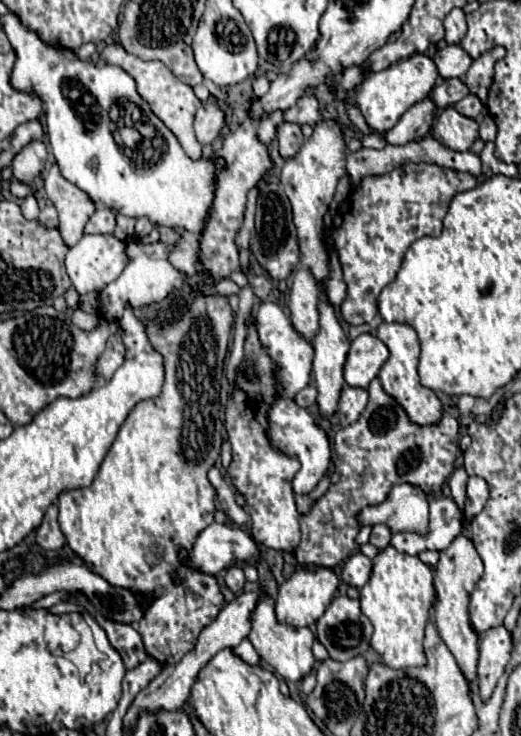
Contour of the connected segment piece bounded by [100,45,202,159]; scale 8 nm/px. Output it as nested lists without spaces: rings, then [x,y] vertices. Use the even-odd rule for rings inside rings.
[[[108,45],[102,49],[100,57],[108,63],[120,65],[126,73],[130,73],[138,85],[138,93],[148,101],[152,113],[176,135],[178,143],[182,145],[182,149],[186,151],[186,155],[190,155],[190,159],[200,159],[202,157],[202,145],[196,141],[192,123],[194,123],[194,115],[198,111],[198,107],[202,105],[200,99],[194,95],[192,87],[182,83],[178,77],[174,77],[174,73],[160,61],[142,61],[136,55],[130,55],[124,51],[124,47],[120,45]]]

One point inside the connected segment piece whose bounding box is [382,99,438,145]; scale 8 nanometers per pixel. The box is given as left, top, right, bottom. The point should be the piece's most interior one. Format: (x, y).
(416, 122)

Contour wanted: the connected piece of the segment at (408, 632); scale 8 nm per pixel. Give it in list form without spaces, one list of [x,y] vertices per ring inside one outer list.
[[[384,547],[372,559],[372,573],[368,583],[360,589],[362,613],[372,621],[374,633],[370,645],[380,653],[382,661],[392,669],[420,667],[426,663],[422,639],[424,627],[430,619],[430,607],[434,603],[432,569],[418,557]]]

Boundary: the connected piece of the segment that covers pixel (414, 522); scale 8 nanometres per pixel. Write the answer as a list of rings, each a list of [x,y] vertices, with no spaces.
[[[396,485],[388,499],[376,507],[364,507],[358,513],[360,525],[386,523],[392,533],[428,531],[428,499],[420,487],[414,485]]]

